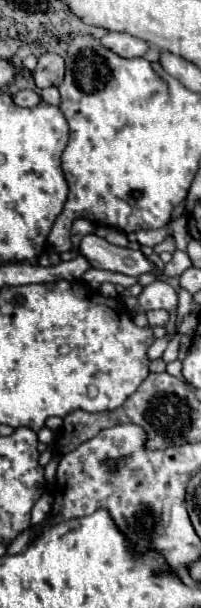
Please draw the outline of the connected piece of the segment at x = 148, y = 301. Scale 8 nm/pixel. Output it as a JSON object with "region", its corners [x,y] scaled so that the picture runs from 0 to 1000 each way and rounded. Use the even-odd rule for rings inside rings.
{"region":[[[791,461],[721,470],[682,493],[692,493],[701,510],[771,510],[771,507],[851,510],[851,507],[881,507],[881,480],[831,464],[791,464]]]}

